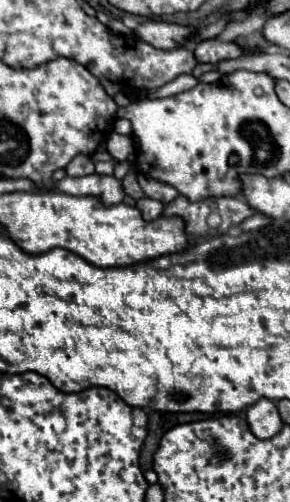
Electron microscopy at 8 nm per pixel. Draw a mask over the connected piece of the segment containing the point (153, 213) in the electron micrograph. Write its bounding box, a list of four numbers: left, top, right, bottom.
[136,198,164,222]

